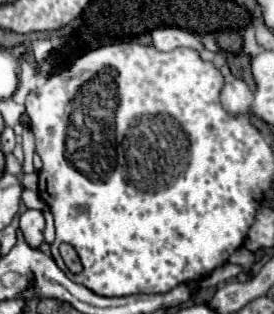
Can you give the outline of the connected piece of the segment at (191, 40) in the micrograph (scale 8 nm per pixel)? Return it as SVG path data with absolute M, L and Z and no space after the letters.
M163 27L163 29L155 29L151 31L153 37L153 45L159 51L173 51L177 47L189 47L195 51L205 49L205 45L201 43L201 39L189 31L177 29L177 27Z

